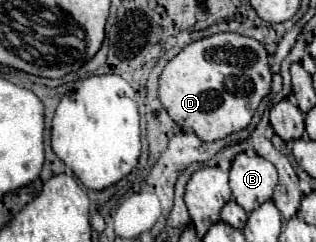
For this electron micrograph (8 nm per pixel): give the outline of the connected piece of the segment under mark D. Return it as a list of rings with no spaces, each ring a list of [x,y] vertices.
[[[217,33],[199,41],[189,43],[177,57],[173,57],[159,77],[159,101],[167,109],[169,117],[183,129],[193,129],[193,133],[203,141],[217,141],[235,131],[249,127],[259,103],[271,93],[271,67],[265,47],[251,37],[239,33]]]

